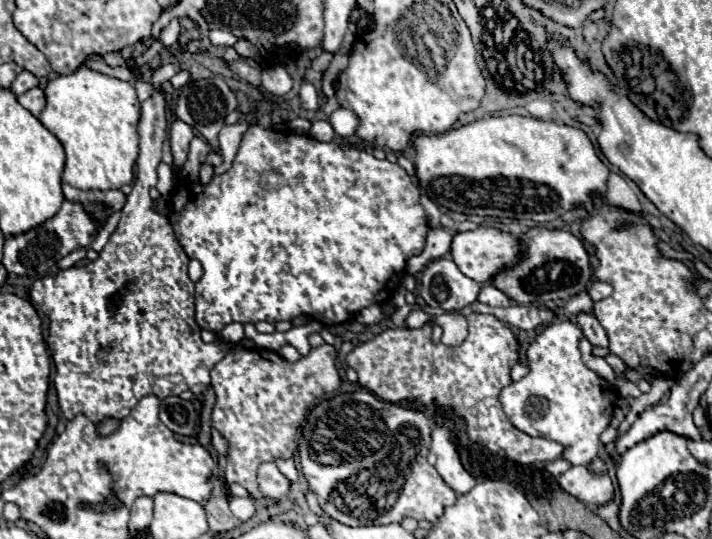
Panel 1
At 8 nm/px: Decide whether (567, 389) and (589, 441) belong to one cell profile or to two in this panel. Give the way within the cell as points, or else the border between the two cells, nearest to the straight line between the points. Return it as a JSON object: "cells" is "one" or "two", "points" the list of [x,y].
{"cells":"one","points":[[582,433]]}

